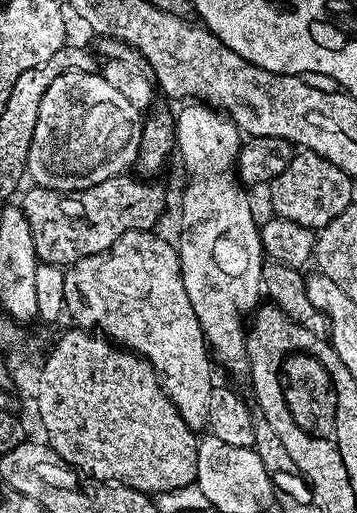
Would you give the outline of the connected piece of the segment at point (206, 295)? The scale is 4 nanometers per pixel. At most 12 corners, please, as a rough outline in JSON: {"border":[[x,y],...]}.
{"border":[[200,100],[175,114],[189,173],[183,288],[231,373],[262,301],[243,135]]}

